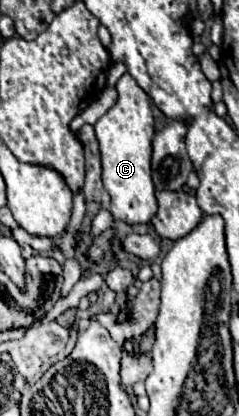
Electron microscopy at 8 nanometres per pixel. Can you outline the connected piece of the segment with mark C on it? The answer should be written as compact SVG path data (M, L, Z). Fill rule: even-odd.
M129 74L117 82L117 92L117 104L95 124L101 146L103 186L111 196L109 212L113 214L113 220L123 220L131 226L147 224L157 214L155 186L151 180L151 140L155 134L151 98Z

